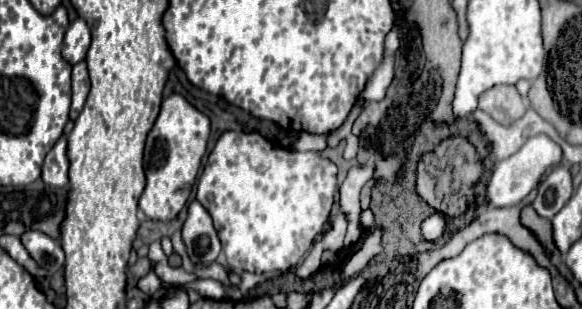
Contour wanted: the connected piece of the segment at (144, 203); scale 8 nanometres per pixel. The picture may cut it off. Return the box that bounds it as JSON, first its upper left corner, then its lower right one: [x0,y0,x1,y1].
[139,94,211,222]

